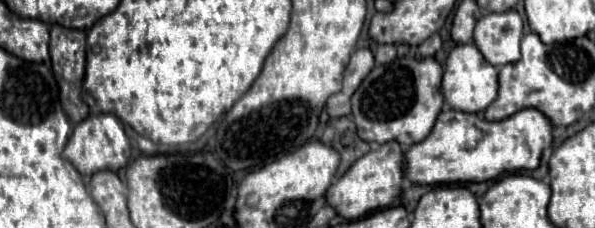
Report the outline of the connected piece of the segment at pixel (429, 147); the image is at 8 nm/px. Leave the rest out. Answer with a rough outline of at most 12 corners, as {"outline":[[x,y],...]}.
{"outline":[[537,109],[503,121],[441,111],[405,151],[417,185],[537,169],[553,125]]}

